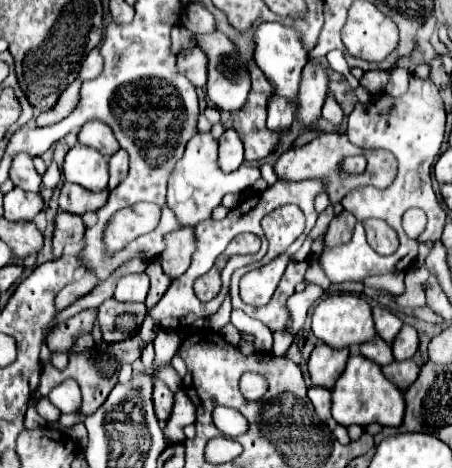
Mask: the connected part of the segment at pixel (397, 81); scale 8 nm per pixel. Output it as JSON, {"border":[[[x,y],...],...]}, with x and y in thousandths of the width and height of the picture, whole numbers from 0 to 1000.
{"border":[[[867,145],[863,150],[863,171],[854,179],[854,201],[885,209],[885,201],[894,201],[894,192],[903,192],[903,150],[894,145]]]}

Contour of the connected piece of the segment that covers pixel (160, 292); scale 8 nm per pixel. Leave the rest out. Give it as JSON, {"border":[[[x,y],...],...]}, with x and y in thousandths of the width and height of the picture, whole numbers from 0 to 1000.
{"border":[[[332,560],[327,573],[323,573],[323,585],[332,594],[332,624],[327,624],[327,637],[323,637],[323,654],[332,662],[363,632],[363,624],[372,620],[381,598],[363,585],[363,577],[350,560]]]}

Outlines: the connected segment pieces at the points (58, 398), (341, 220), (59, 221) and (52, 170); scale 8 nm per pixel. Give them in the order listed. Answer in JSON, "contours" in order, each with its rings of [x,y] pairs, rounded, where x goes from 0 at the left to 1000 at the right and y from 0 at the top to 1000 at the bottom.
{"contours":[[[[159,808],[142,812],[133,825],[124,825],[106,842],[106,855],[119,859],[119,868],[128,868],[137,880],[168,880],[177,872],[177,863],[181,863],[173,816],[159,812]]],[[[757,453],[748,462],[739,462],[739,470],[730,474],[726,483],[726,496],[717,504],[717,521],[726,530],[735,526],[757,526],[757,521],[770,521],[774,509],[779,509],[779,491],[783,491],[783,479],[788,466],[779,466],[770,453]]],[[[128,453],[124,462],[124,491],[119,491],[119,547],[133,551],[137,534],[155,517],[177,517],[186,509],[186,474],[181,462],[155,457],[155,453]]],[[[115,346],[115,350],[106,355],[106,363],[102,363],[97,380],[93,380],[93,397],[97,397],[97,402],[119,406],[119,402],[124,402],[124,393],[128,393],[128,385],[133,385],[133,363],[128,363],[128,355]]]]}

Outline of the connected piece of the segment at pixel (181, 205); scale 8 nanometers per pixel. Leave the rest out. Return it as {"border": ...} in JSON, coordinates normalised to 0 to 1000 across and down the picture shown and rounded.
{"border":[[[465,282],[460,286],[434,286],[416,303],[407,333],[394,342],[385,368],[372,385],[367,436],[389,457],[389,466],[398,470],[403,483],[434,483],[442,470],[460,470],[469,449],[478,440],[487,440],[496,415],[504,415],[504,410],[535,415],[540,406],[558,402],[562,389],[575,380],[575,359],[553,355],[553,350],[544,350],[540,359],[527,359],[509,372],[496,372],[478,355],[478,321],[482,321],[482,303],[469,295]]]}

